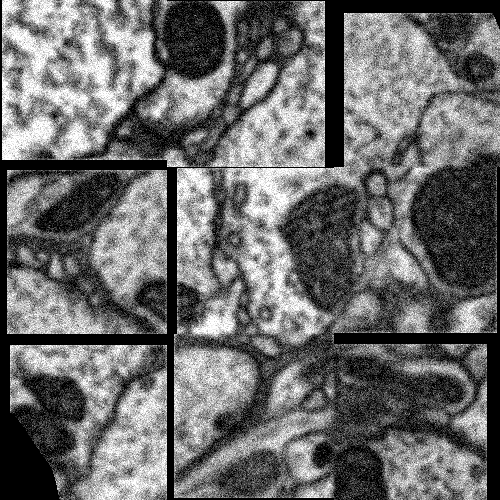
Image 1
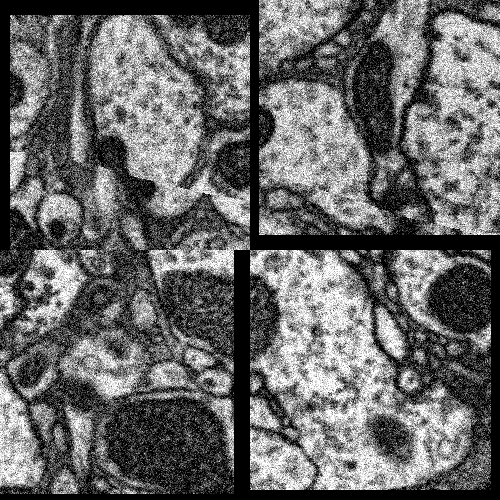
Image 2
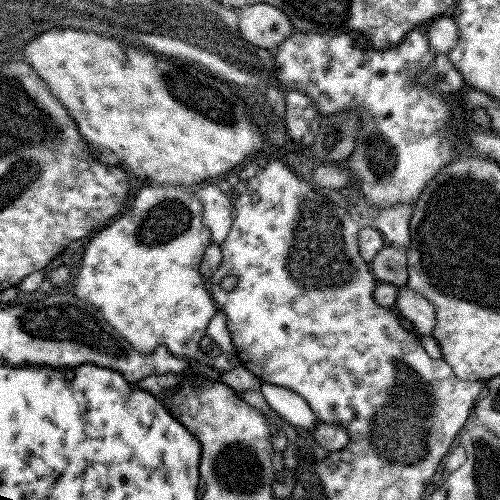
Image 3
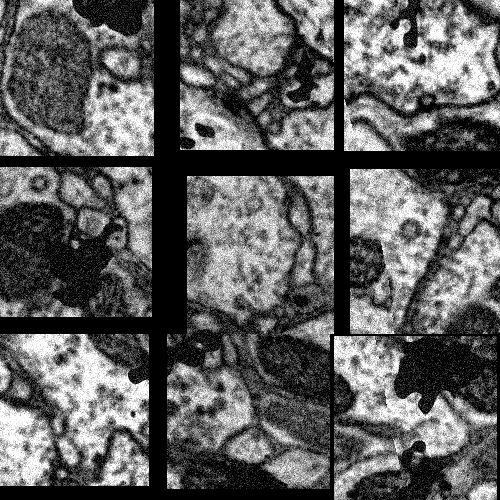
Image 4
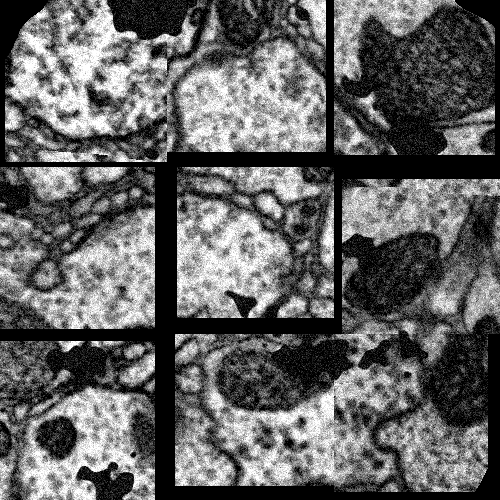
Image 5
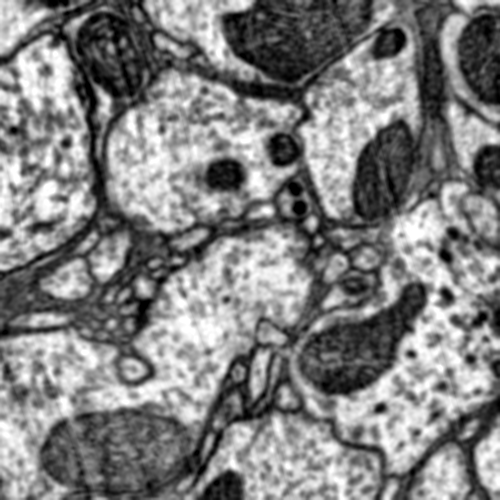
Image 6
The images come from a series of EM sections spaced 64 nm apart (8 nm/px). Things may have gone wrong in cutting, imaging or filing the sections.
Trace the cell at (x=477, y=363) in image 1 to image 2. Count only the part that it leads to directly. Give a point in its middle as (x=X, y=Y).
(x=44, y=414)

